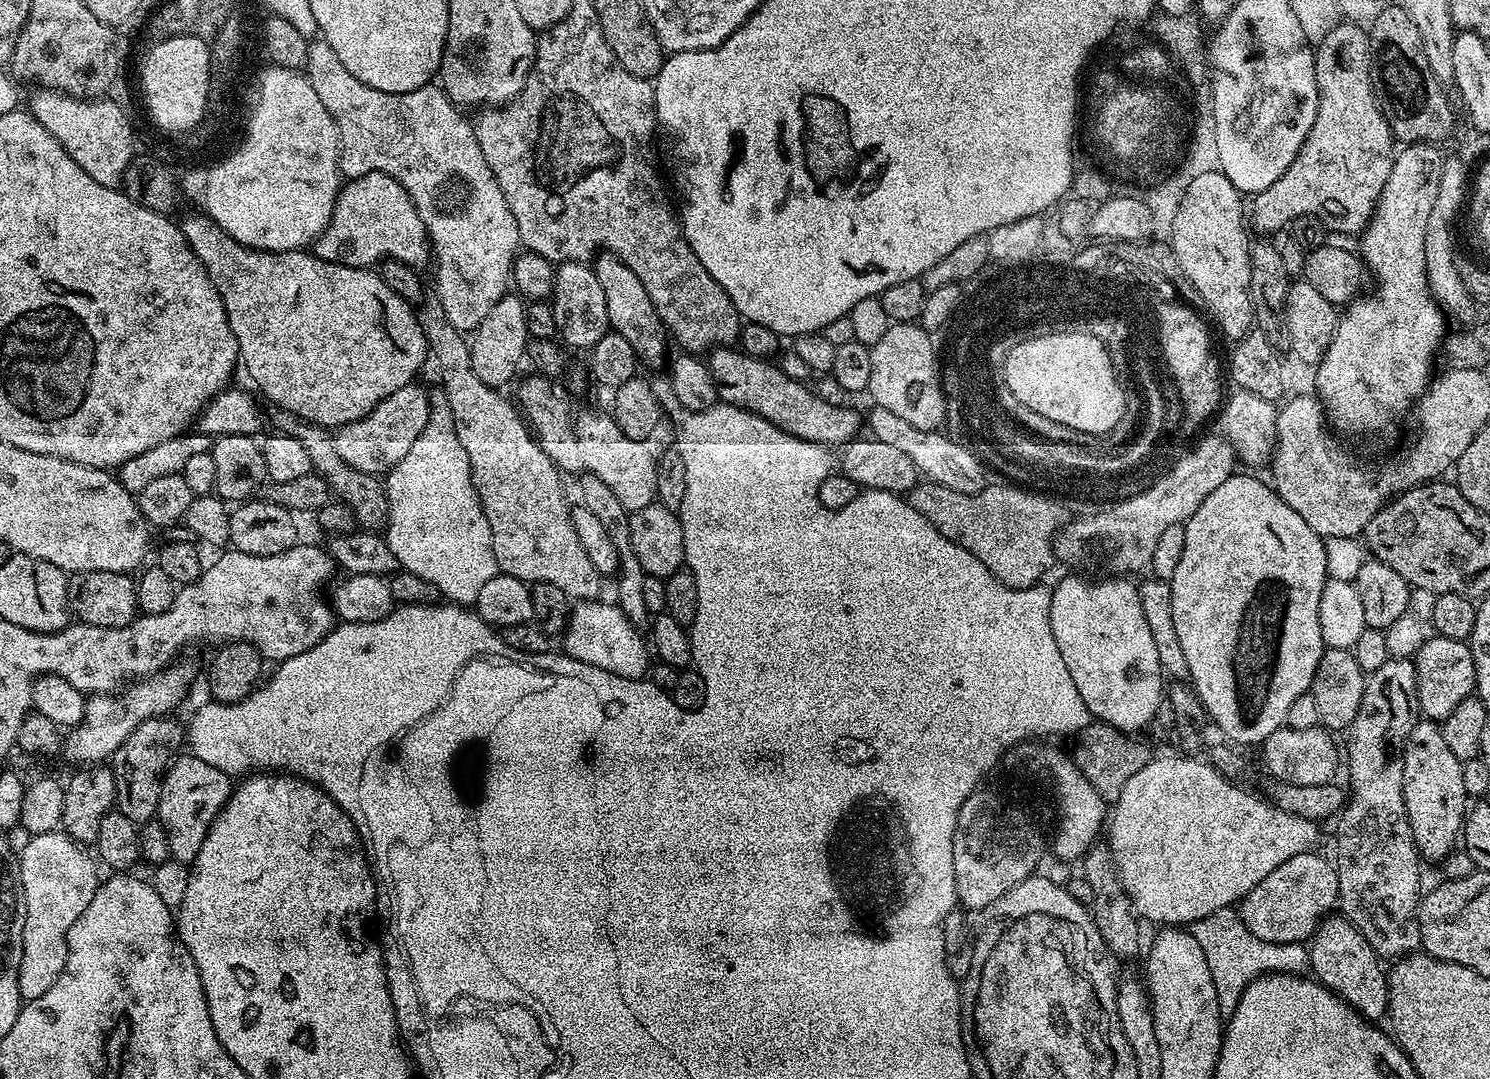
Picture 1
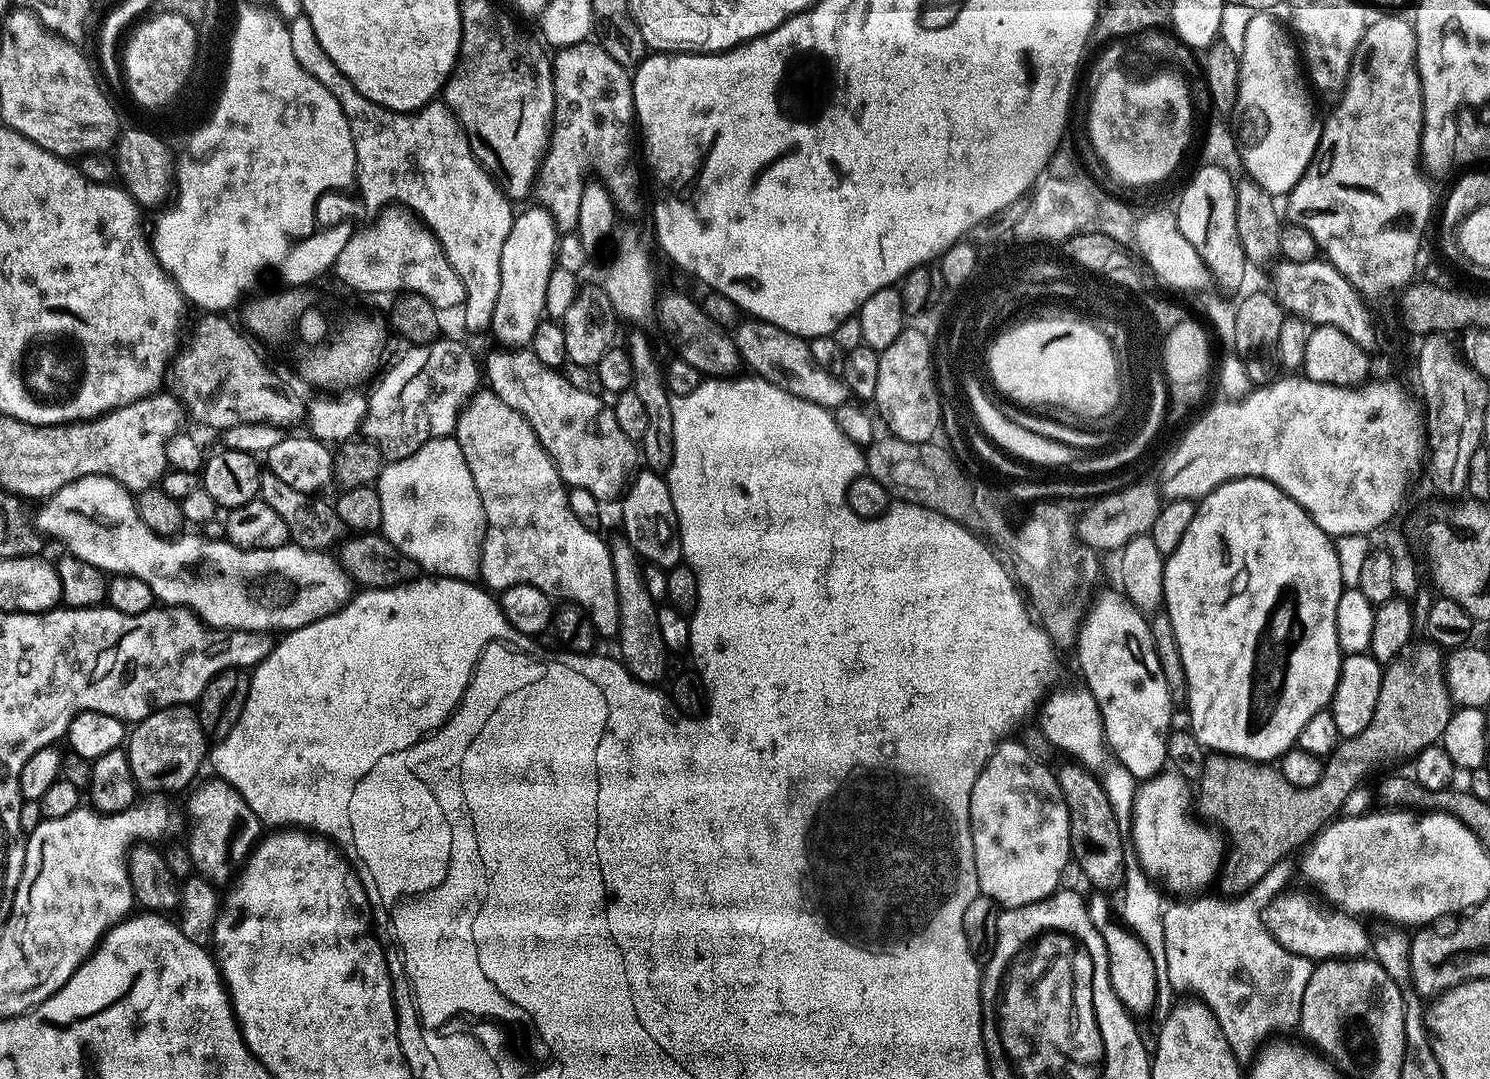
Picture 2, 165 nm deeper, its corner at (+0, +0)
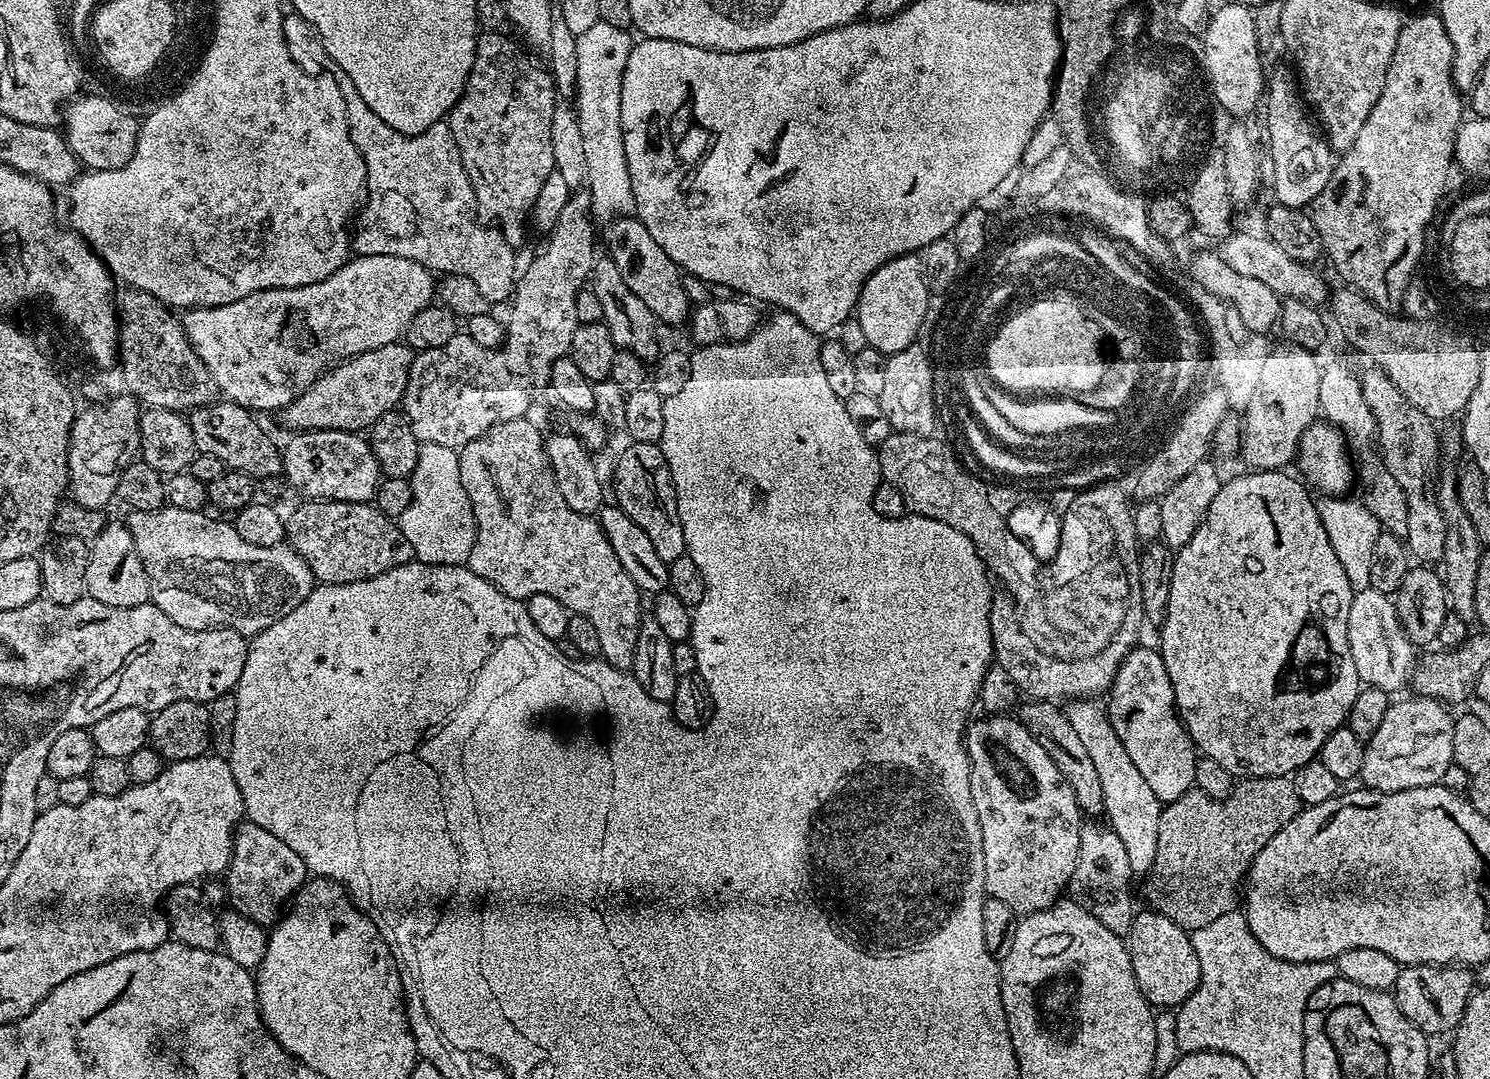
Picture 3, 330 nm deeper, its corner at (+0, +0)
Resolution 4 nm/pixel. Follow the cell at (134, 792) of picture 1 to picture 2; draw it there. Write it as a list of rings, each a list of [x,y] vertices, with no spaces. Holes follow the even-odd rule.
[[[175,704],[135,721],[126,736],[126,751],[137,789],[144,794],[168,794],[164,792],[180,792],[197,779],[200,767],[205,767],[210,740],[200,725],[197,709]]]

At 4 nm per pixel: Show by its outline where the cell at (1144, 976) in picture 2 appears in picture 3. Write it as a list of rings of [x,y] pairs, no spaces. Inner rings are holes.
[[[1084,822],[1080,826],[1078,838],[1078,862],[1074,862],[1074,874],[1070,878],[1066,892],[1074,903],[1082,906],[1106,930],[1127,937],[1131,930],[1134,907],[1132,908],[1132,883],[1134,877],[1130,862],[1118,834],[1104,822]]]

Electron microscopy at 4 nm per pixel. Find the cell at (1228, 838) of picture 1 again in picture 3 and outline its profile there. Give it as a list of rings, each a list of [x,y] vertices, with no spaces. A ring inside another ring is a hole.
[[[1412,696],[1410,700],[1393,701],[1382,723],[1371,738],[1365,743],[1362,770],[1359,781],[1366,788],[1376,792],[1397,793],[1398,790],[1416,789],[1440,783],[1442,775],[1452,764],[1453,758],[1453,722],[1455,717],[1445,705],[1434,699]]]

